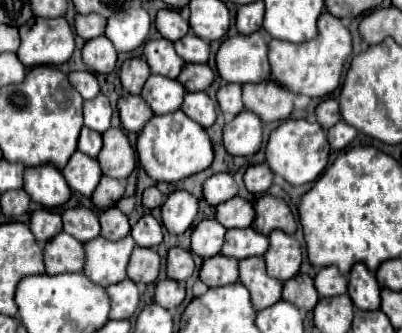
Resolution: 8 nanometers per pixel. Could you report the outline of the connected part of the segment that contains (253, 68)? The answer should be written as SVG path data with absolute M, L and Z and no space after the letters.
M260 31L224 39L216 53L216 67L224 81L258 83L270 79L268 43Z

